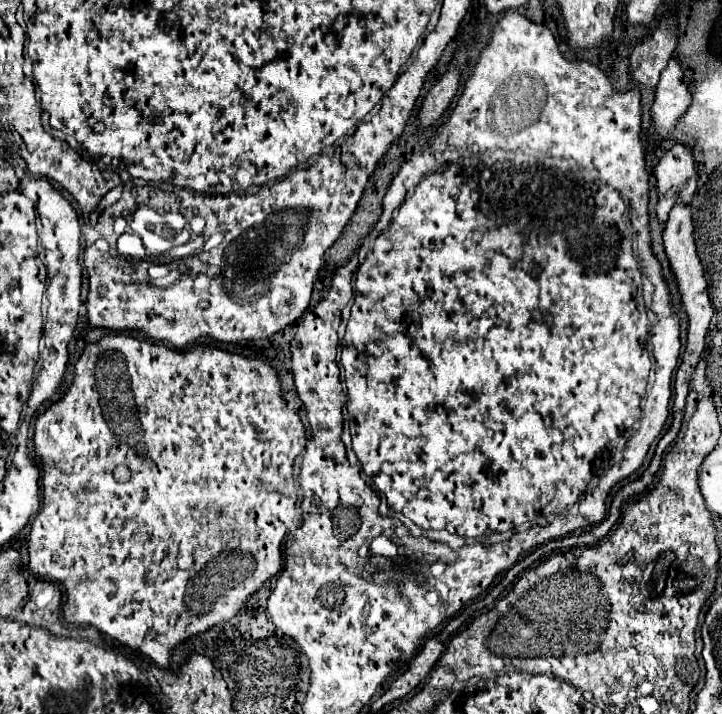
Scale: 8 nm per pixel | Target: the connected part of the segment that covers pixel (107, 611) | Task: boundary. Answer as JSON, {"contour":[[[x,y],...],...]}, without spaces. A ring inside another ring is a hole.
{"contour":[[[126,332],[106,334],[98,342],[84,346],[74,366],[74,380],[68,390],[62,394],[60,400],[52,402],[48,410],[44,410],[36,418],[34,456],[38,456],[38,464],[42,468],[44,500],[30,526],[28,568],[36,576],[62,584],[66,588],[66,608],[62,608],[62,612],[68,624],[92,626],[126,644],[128,648],[142,652],[156,666],[168,668],[174,648],[178,648],[192,636],[206,632],[208,628],[230,622],[246,606],[248,598],[282,570],[282,540],[298,514],[298,488],[294,484],[292,470],[296,456],[300,456],[306,446],[306,424],[298,416],[298,412],[284,400],[280,378],[276,370],[266,362],[230,354],[216,346],[196,344],[186,352],[178,352],[164,344],[138,340]],[[244,388],[252,388],[252,414],[238,414],[242,410],[240,400],[232,400],[232,396],[236,396],[236,392],[244,392]],[[224,428],[228,428],[228,436],[224,436]],[[216,436],[224,436],[224,440],[216,440]],[[210,452],[220,452],[220,456],[212,460]],[[118,464],[124,464],[132,470],[132,478],[124,484],[118,484],[114,480],[114,468]]]}

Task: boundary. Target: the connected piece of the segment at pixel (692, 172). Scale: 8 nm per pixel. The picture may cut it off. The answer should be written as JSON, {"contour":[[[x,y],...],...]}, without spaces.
{"contour":[[[674,144],[668,150],[658,166],[656,166],[656,180],[658,180],[658,220],[664,226],[670,208],[676,202],[690,202],[696,190],[696,168],[694,168],[694,148],[690,144]]]}

